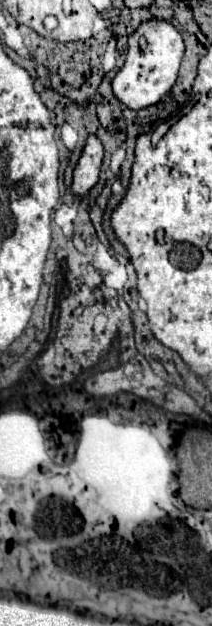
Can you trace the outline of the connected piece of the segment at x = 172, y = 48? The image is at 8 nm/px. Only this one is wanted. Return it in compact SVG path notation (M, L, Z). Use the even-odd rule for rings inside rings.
M145 21L139 29L128 38L127 59L121 71L113 79L113 93L115 97L125 103L129 109L143 109L161 101L165 93L171 91L175 85L179 65L183 59L183 39L181 33L167 21ZM139 39L145 39L147 45L141 49Z

